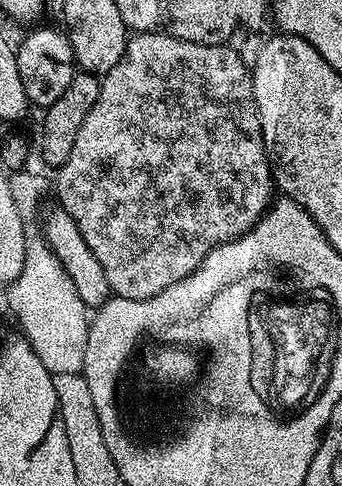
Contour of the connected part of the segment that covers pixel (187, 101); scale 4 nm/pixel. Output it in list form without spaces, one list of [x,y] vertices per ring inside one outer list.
[[[163,30],[136,32],[128,39],[125,54],[121,54],[121,62],[117,62],[113,70],[102,73],[97,102],[93,102],[93,110],[85,114],[85,122],[81,122],[81,130],[77,130],[77,142],[73,142],[69,158],[65,158],[65,162],[57,169],[56,176],[59,177],[55,182],[53,180],[53,192],[55,190],[59,195],[57,204],[73,218],[89,250],[101,262],[101,268],[114,295],[130,300],[144,300],[158,297],[165,290],[182,285],[182,280],[193,275],[202,266],[203,259],[218,244],[227,244],[230,240],[238,241],[265,215],[273,203],[277,189],[271,175],[271,161],[268,160],[263,145],[261,118],[251,81],[252,69],[248,61],[246,64],[239,57],[238,50],[231,47],[227,44],[185,42]]]

